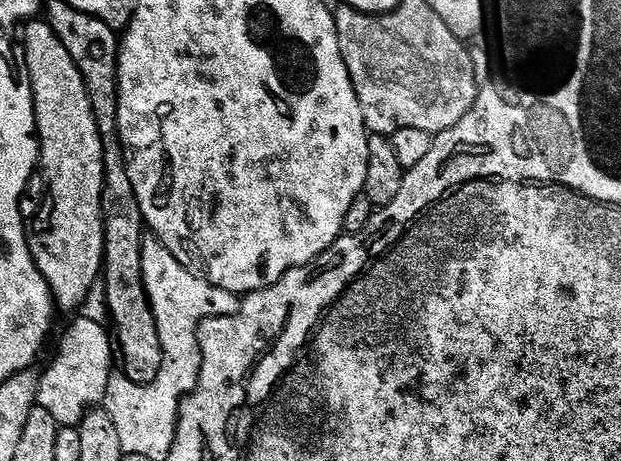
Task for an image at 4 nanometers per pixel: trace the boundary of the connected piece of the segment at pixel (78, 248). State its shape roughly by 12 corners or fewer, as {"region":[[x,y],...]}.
{"region":[[22,29],[37,168],[27,244],[56,309],[103,271],[103,139],[69,50]]}

